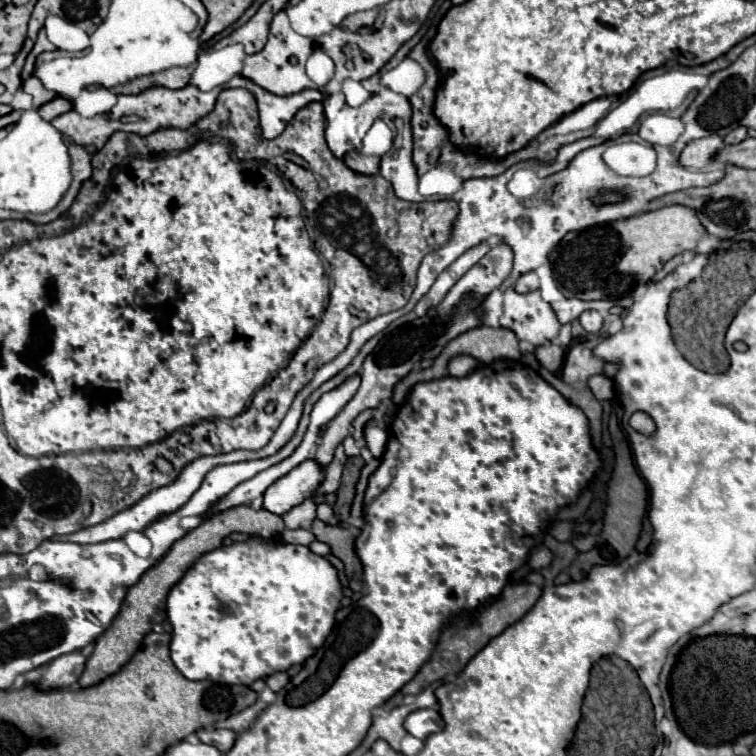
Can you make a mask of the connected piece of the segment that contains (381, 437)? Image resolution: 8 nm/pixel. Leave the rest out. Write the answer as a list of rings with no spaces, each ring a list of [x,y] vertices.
[[[369,420],[363,428],[363,436],[365,436],[365,442],[367,442],[367,448],[371,452],[373,458],[381,458],[383,456],[383,450],[385,450],[385,444],[387,444],[387,430],[383,426],[377,424],[377,420]]]

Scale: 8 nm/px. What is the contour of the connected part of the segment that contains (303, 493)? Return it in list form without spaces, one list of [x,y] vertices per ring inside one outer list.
[[[305,460],[281,480],[273,482],[263,494],[263,510],[283,516],[293,506],[311,498],[323,480],[323,470],[313,460]]]

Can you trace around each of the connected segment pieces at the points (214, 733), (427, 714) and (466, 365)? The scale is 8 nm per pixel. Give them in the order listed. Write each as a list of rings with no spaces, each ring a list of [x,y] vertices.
[[[197,730],[197,738],[203,744],[215,746],[219,752],[229,752],[237,740],[237,734],[231,730]]]
[[[433,708],[415,710],[405,718],[405,730],[415,738],[425,740],[429,734],[443,730],[443,720],[441,720],[439,712]]]
[[[453,356],[453,360],[449,360],[447,364],[451,376],[467,376],[475,368],[477,368],[477,360],[473,356]]]

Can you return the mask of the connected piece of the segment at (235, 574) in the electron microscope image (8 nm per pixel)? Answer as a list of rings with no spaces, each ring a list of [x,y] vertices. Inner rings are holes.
[[[245,540],[235,542],[231,546],[221,546],[213,552],[207,552],[201,556],[187,572],[185,576],[171,588],[167,596],[167,616],[173,626],[173,640],[171,640],[171,660],[177,666],[177,670],[189,678],[189,680],[211,680],[219,684],[251,684],[259,678],[267,678],[275,672],[283,672],[293,664],[303,664],[309,656],[315,654],[315,650],[325,642],[327,634],[331,632],[335,624],[335,610],[339,610],[341,600],[341,584],[337,578],[337,570],[323,558],[313,554],[307,546],[293,546],[293,544],[277,544],[273,540],[259,542],[259,540]]]

